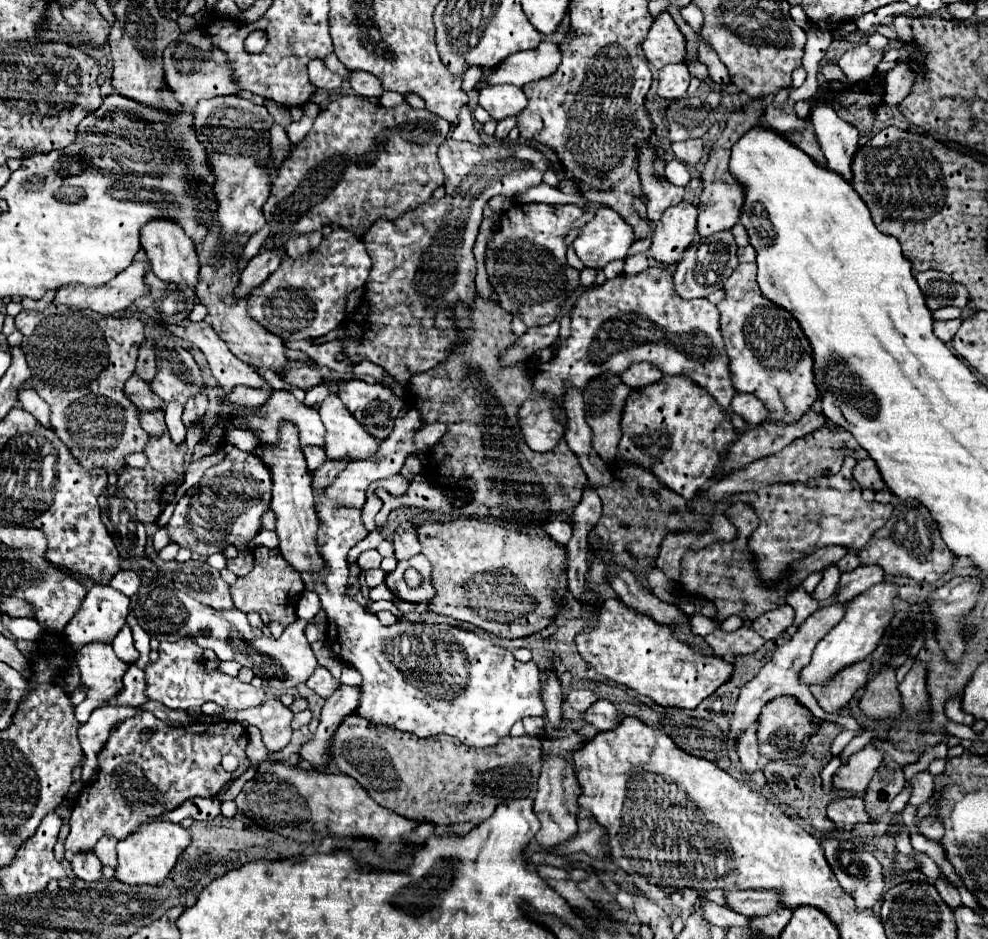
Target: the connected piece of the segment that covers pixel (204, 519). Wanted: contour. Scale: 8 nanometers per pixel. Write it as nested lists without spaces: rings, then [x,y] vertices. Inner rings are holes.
[[[251,456],[251,460],[255,462],[255,464],[251,464],[251,476],[243,476],[241,480],[235,480],[235,482],[241,482],[241,496],[237,494],[237,498],[233,498],[233,500],[221,498],[227,504],[221,502],[217,508],[201,504],[201,500],[197,500],[199,488],[187,492],[177,502],[175,512],[167,524],[167,530],[169,530],[169,536],[173,542],[177,542],[179,546],[189,548],[191,552],[201,554],[201,556],[221,552],[223,546],[227,546],[227,544],[241,546],[241,550],[245,550],[245,544],[261,530],[259,528],[261,514],[269,508],[269,502],[271,502],[271,474],[261,464],[259,458]],[[235,500],[237,500],[237,506],[231,506],[231,502],[235,502]],[[213,538],[217,538],[217,542],[213,542]]]

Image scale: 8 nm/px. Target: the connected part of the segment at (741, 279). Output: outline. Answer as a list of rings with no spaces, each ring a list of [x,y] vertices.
[[[739,264],[733,274],[725,280],[723,288],[727,292],[725,300],[717,306],[721,312],[721,332],[725,338],[725,348],[729,354],[731,380],[735,390],[751,392],[765,402],[771,410],[771,420],[795,422],[799,420],[819,398],[815,386],[815,360],[811,358],[811,344],[803,334],[803,328],[775,306],[769,298],[759,294],[755,282],[757,266]]]

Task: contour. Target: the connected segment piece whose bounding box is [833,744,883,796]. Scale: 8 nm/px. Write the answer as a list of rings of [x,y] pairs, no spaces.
[[[867,744],[863,750],[853,754],[845,766],[841,766],[833,774],[833,788],[847,790],[853,792],[855,796],[861,796],[867,790],[881,760],[883,760],[883,752]]]

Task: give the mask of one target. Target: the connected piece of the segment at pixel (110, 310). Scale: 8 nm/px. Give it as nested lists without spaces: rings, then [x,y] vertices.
[[[143,250],[135,256],[129,268],[125,268],[121,274],[117,274],[111,282],[97,286],[97,288],[83,288],[81,286],[81,296],[71,290],[71,304],[81,304],[79,308],[87,308],[99,314],[115,316],[125,312],[139,296],[145,296],[149,288],[143,284],[143,276],[147,274],[149,260]]]

